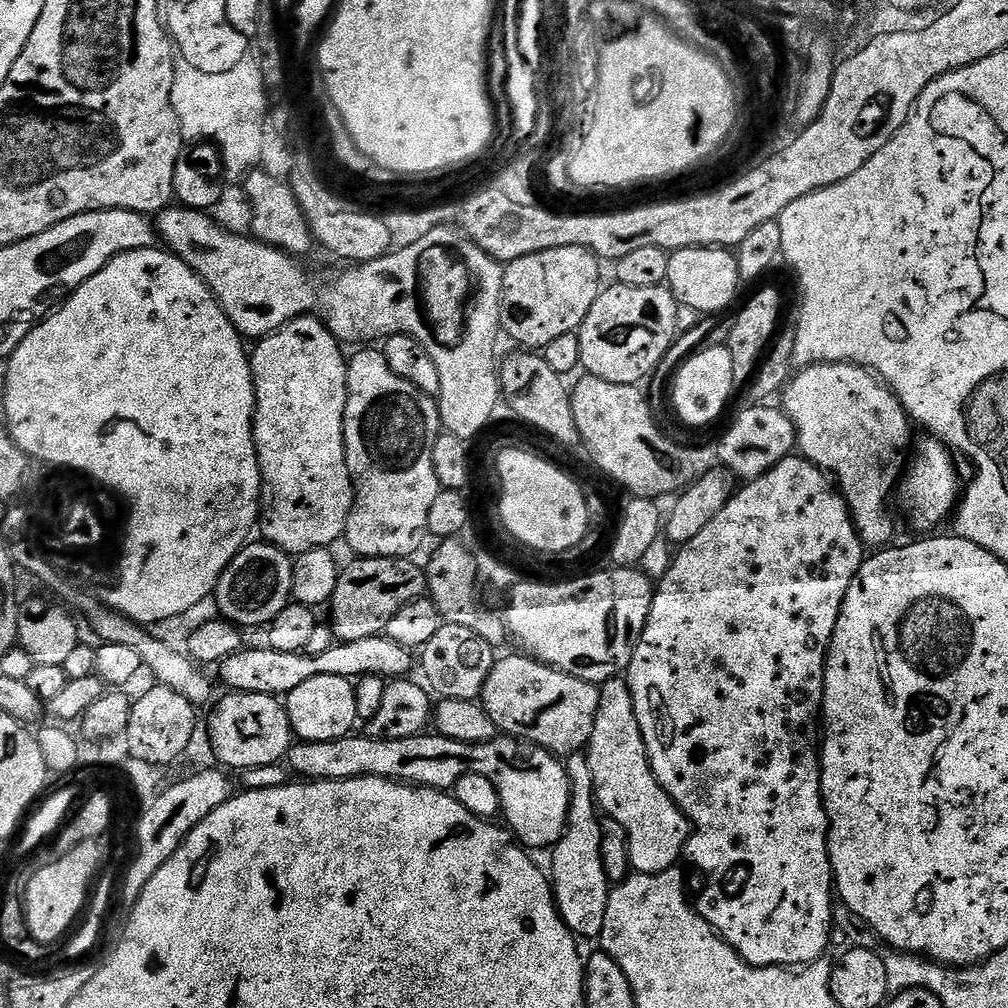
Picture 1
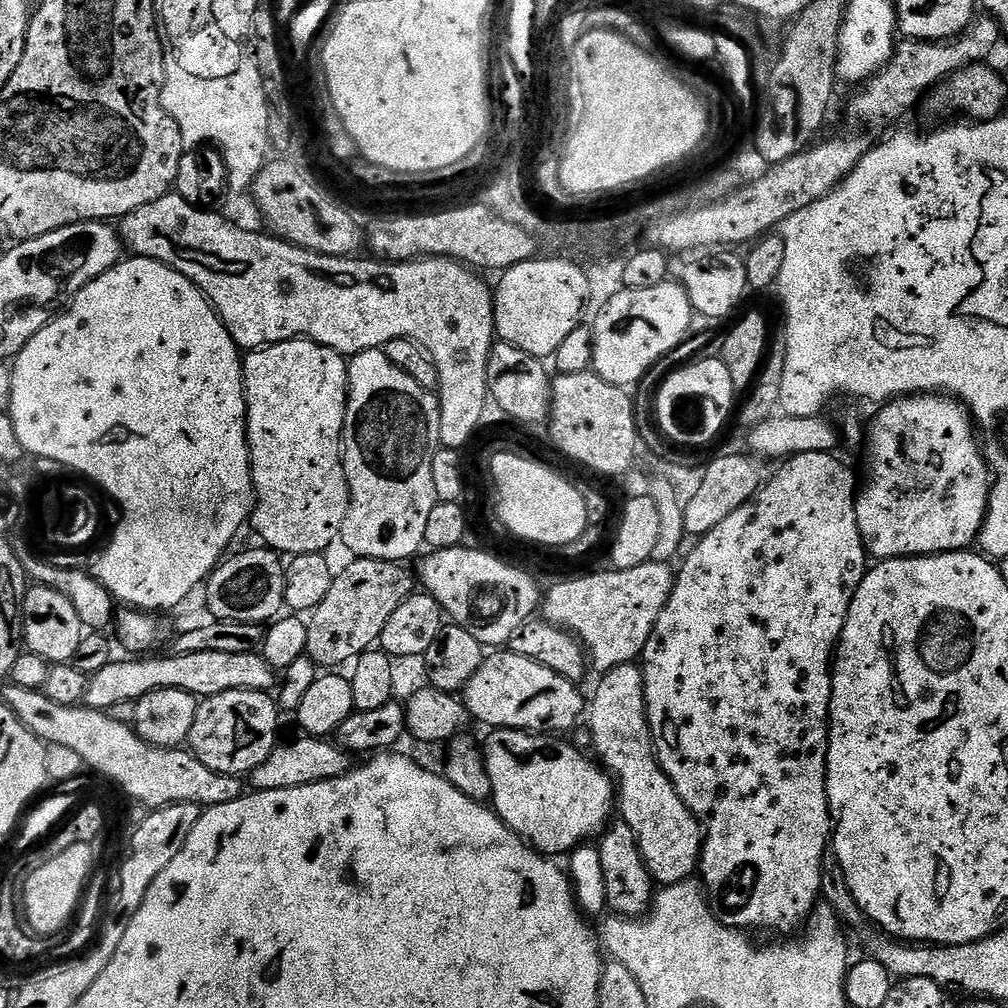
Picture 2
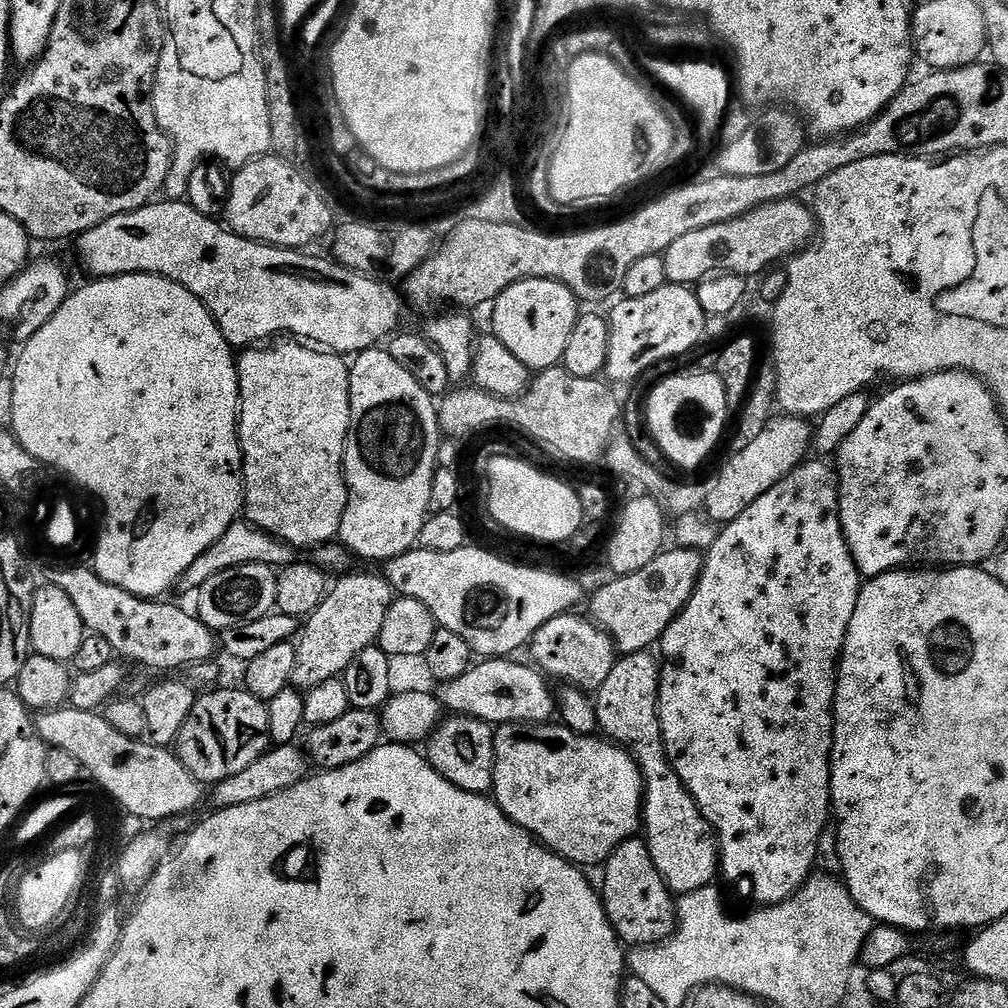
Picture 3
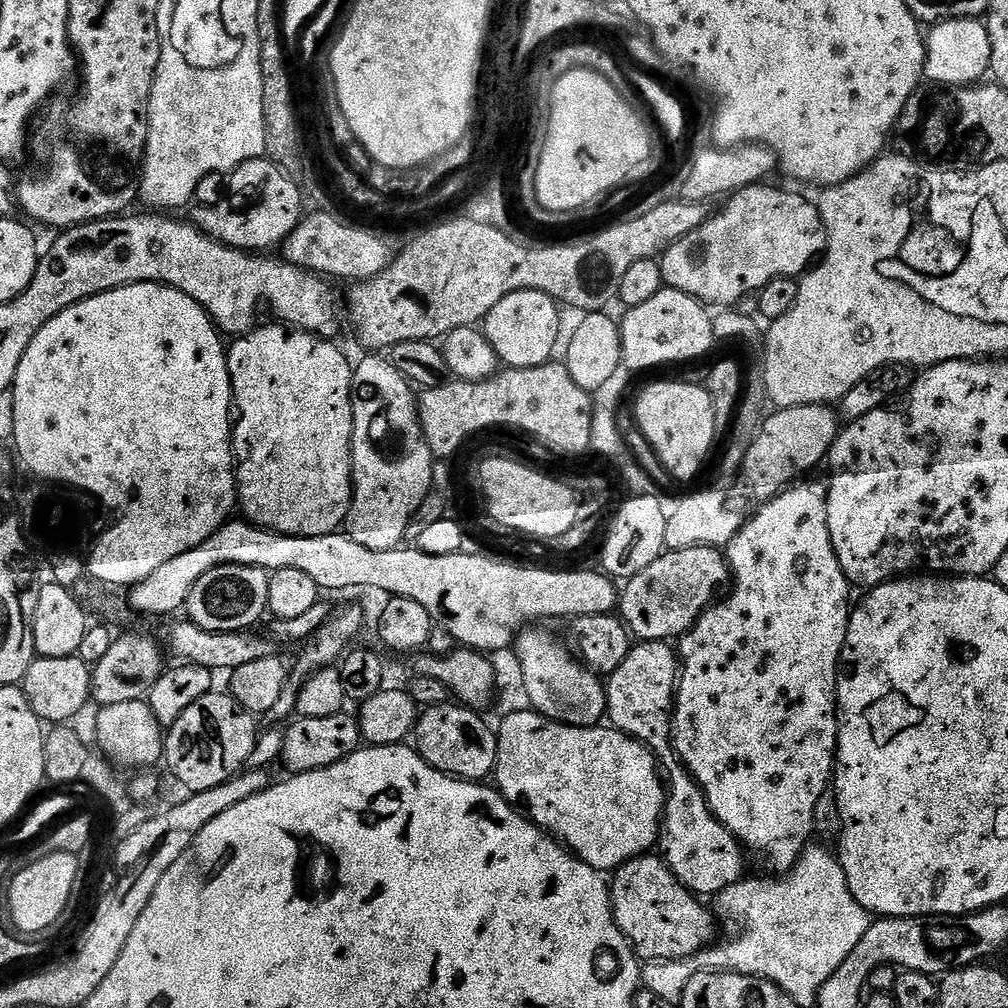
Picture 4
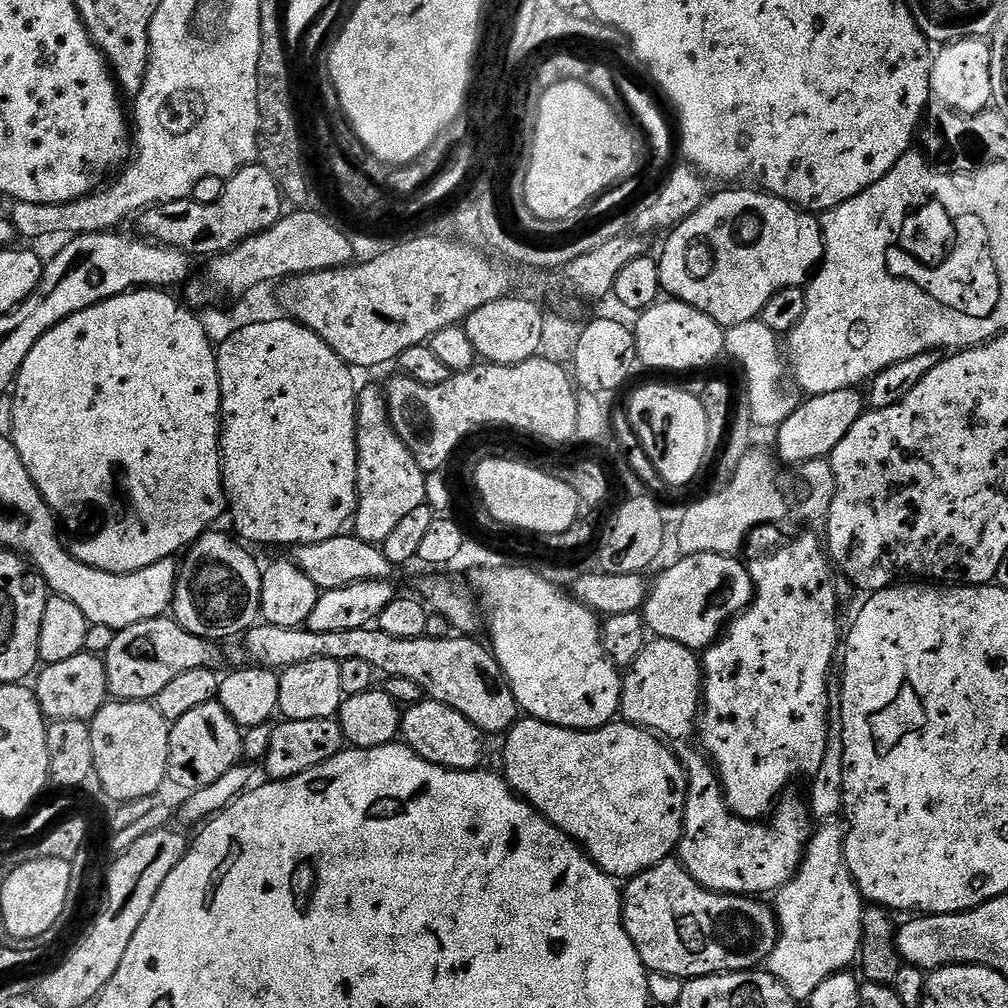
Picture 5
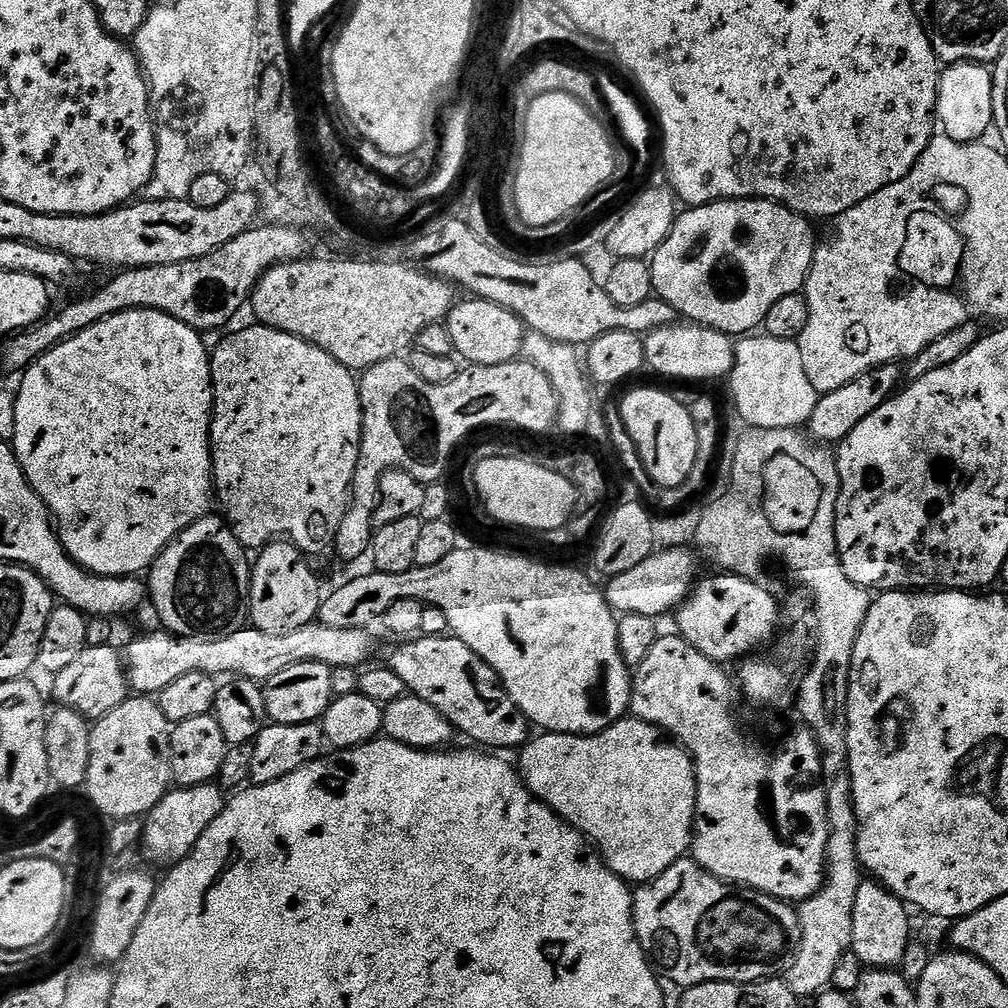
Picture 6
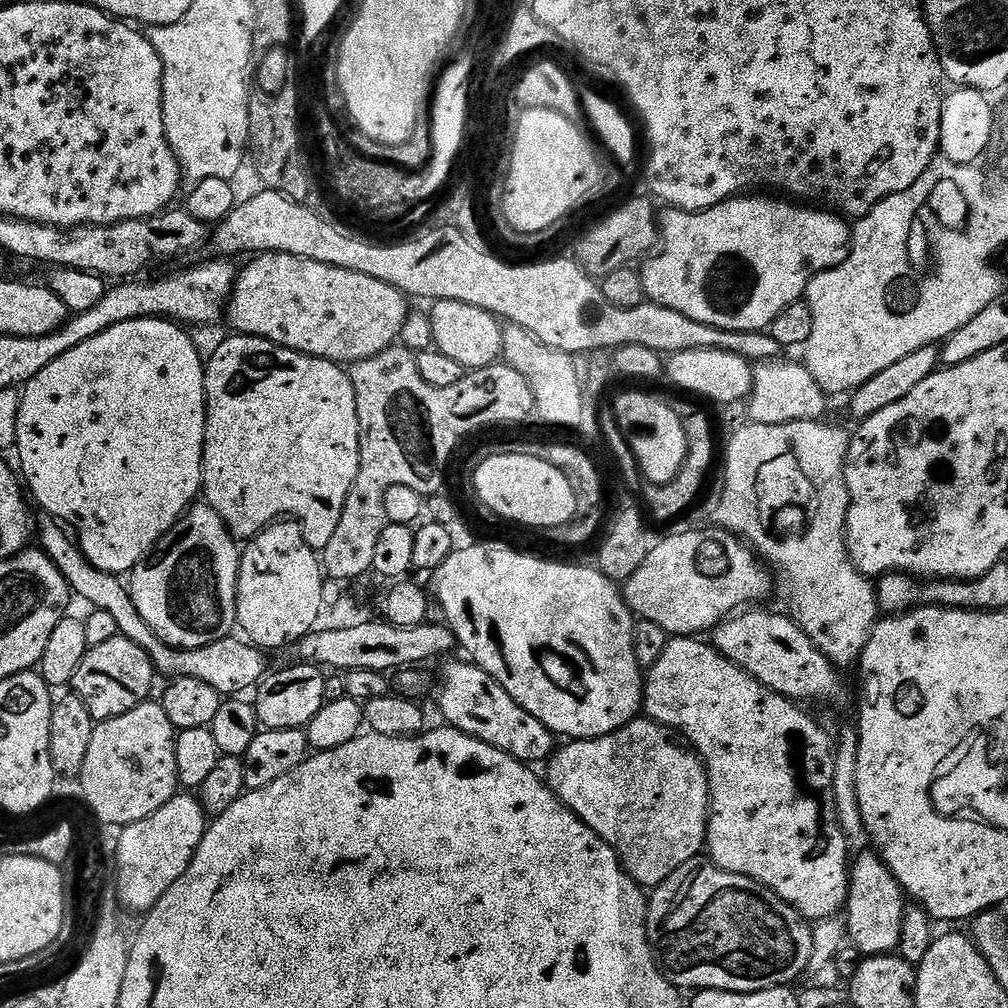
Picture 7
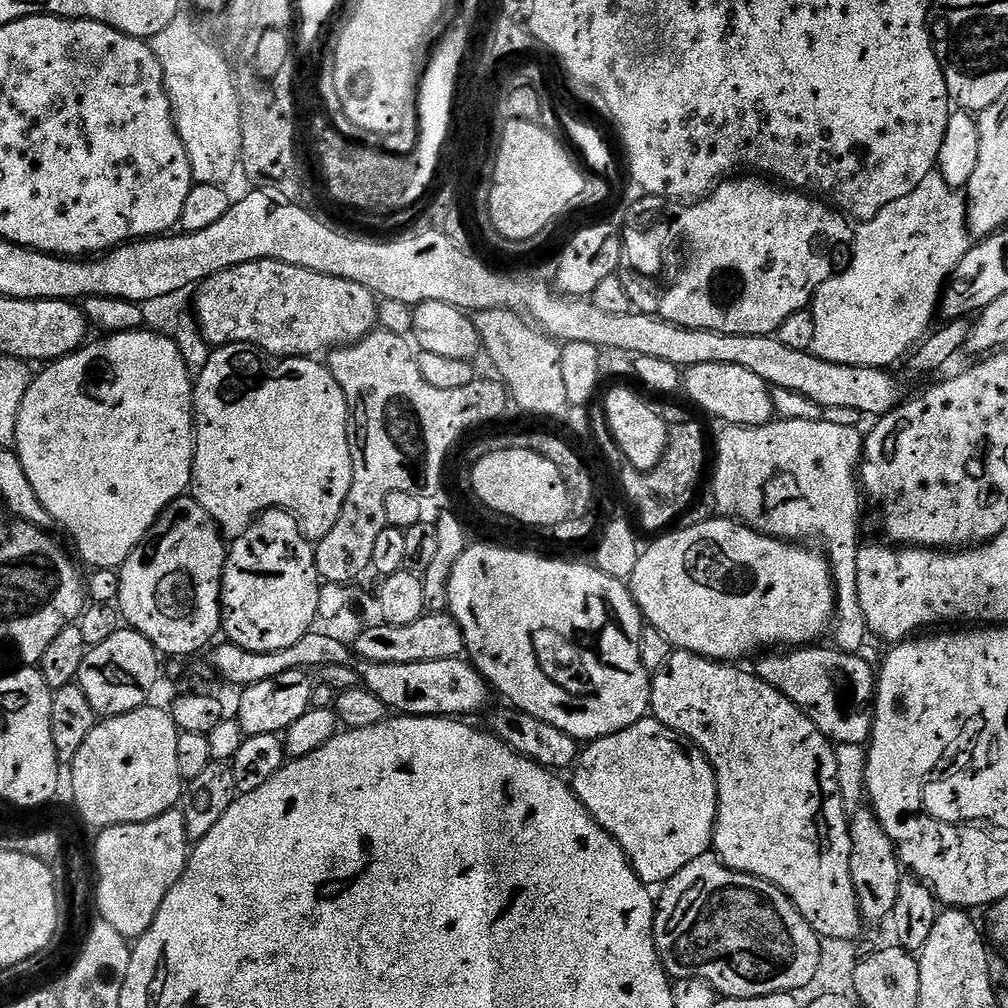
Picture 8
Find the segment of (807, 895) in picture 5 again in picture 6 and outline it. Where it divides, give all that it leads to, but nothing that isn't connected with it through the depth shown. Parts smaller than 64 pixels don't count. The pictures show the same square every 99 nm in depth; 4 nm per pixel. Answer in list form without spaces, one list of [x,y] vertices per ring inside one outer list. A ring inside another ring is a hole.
[[[846,774],[831,777],[828,790],[828,862],[824,884],[809,900],[799,905],[800,948],[786,973],[786,983],[798,998],[815,997],[825,991],[836,976],[840,959],[849,955],[854,926],[854,898],[862,879],[856,849],[856,808],[852,779]]]

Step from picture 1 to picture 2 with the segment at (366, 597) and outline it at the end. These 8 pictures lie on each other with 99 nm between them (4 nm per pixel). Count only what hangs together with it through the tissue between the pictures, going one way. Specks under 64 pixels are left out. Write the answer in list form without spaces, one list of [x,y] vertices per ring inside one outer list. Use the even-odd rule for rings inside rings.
[[[357,558],[352,566],[347,567],[343,574],[332,578],[332,585],[322,598],[322,602],[307,617],[308,625],[308,650],[306,655],[324,670],[336,670],[339,664],[351,665],[356,657],[363,652],[369,651],[379,641],[386,621],[390,619],[390,614],[406,602],[406,598],[414,591],[414,576],[407,572],[403,563],[395,560],[365,560]]]

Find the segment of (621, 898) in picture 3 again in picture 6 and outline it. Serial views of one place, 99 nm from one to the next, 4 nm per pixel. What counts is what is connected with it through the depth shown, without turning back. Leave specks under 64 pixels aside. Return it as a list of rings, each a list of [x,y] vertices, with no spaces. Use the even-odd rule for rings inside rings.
[[[691,858],[674,862],[674,866],[658,874],[656,880],[635,889],[632,921],[638,942],[649,961],[674,983],[681,984],[684,990],[706,982],[749,984],[779,977],[787,973],[800,948],[800,917],[791,903],[722,881]]]

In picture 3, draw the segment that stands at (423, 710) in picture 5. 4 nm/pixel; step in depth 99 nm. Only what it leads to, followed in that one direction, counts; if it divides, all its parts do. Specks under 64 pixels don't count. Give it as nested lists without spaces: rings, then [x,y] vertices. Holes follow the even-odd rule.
[[[449,715],[441,719],[439,726],[426,741],[426,759],[446,782],[467,792],[488,794],[492,792],[494,774],[494,728],[493,725],[469,716]]]

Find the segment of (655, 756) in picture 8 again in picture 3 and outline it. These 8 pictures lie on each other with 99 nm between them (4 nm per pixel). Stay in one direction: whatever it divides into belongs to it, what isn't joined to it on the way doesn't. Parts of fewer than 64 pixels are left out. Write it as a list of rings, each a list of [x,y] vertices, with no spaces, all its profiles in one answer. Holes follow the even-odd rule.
[[[545,722],[543,724],[502,724],[494,732],[494,774],[492,775],[492,792],[496,805],[513,820],[519,828],[525,828],[530,835],[535,836],[545,848],[556,852],[563,860],[571,864],[585,866],[584,864],[603,865],[605,860],[622,842],[633,839],[642,828],[642,801],[644,799],[644,781],[640,778],[640,767],[636,759],[621,748],[613,744],[607,738],[599,735],[580,735],[569,728],[565,728],[560,722]]]

